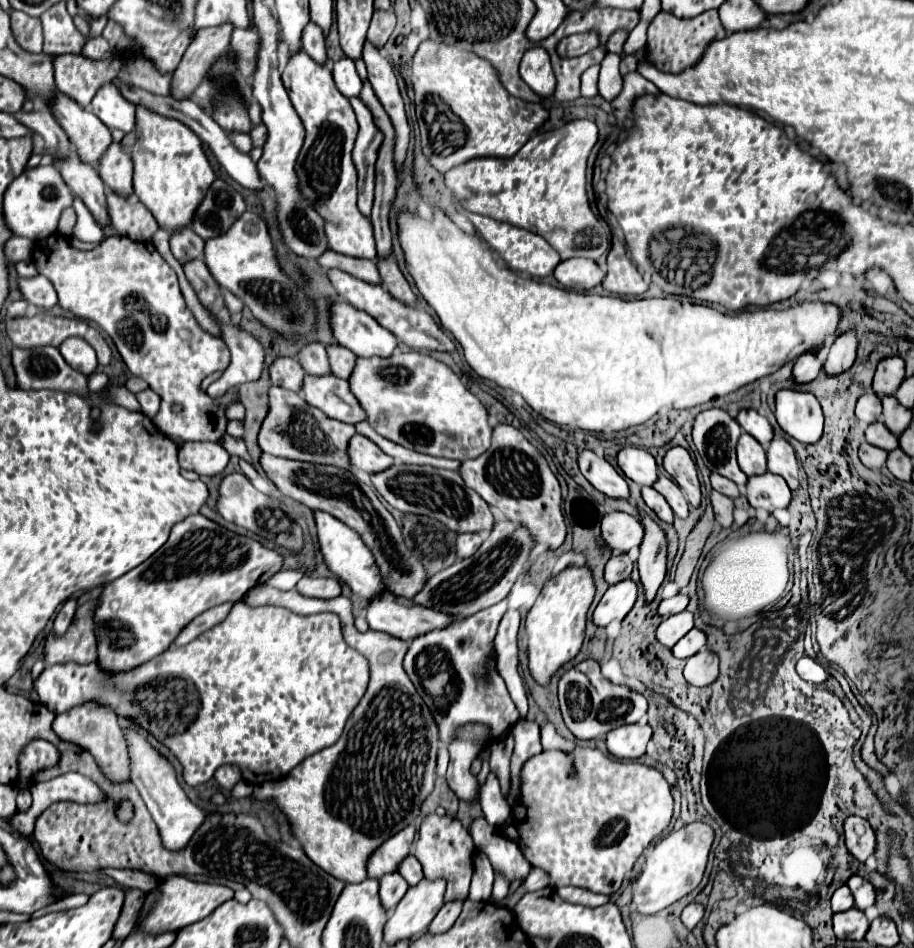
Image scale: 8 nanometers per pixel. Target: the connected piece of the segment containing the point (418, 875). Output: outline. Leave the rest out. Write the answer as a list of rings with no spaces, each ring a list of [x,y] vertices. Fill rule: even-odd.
[[[408,855],[402,863],[400,863],[400,867],[398,867],[398,873],[406,879],[406,883],[412,887],[412,885],[418,885],[420,881],[422,881],[422,865],[420,865],[420,861],[414,857],[414,855]]]

